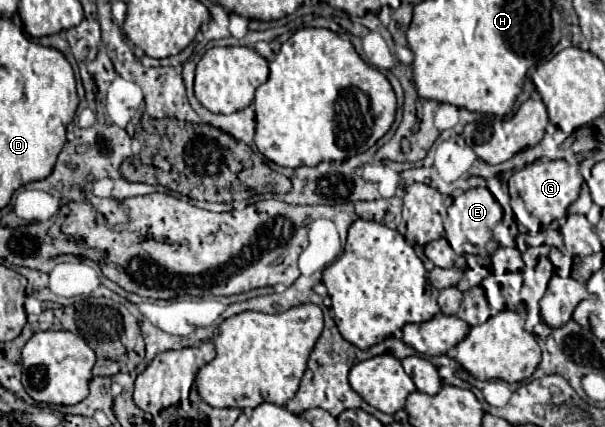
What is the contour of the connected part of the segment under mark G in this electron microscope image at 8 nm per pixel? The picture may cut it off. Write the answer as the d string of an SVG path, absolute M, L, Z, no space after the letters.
M536 160L512 174L512 178L508 180L510 206L514 210L518 231L526 234L529 246L544 244L546 236L538 236L538 233L546 231L552 220L566 216L568 206L580 194L582 182L582 174L570 170L566 160Z

